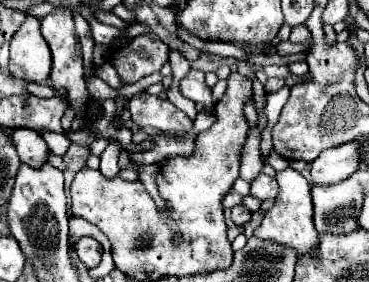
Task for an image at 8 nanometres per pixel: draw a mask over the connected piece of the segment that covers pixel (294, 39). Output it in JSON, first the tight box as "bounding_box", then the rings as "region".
{"bounding_box":[289,26,313,49],"region":[[[295,26],[295,28],[291,30],[289,41],[292,43],[307,42],[309,49],[313,43],[311,32],[307,32],[307,26]]]}

